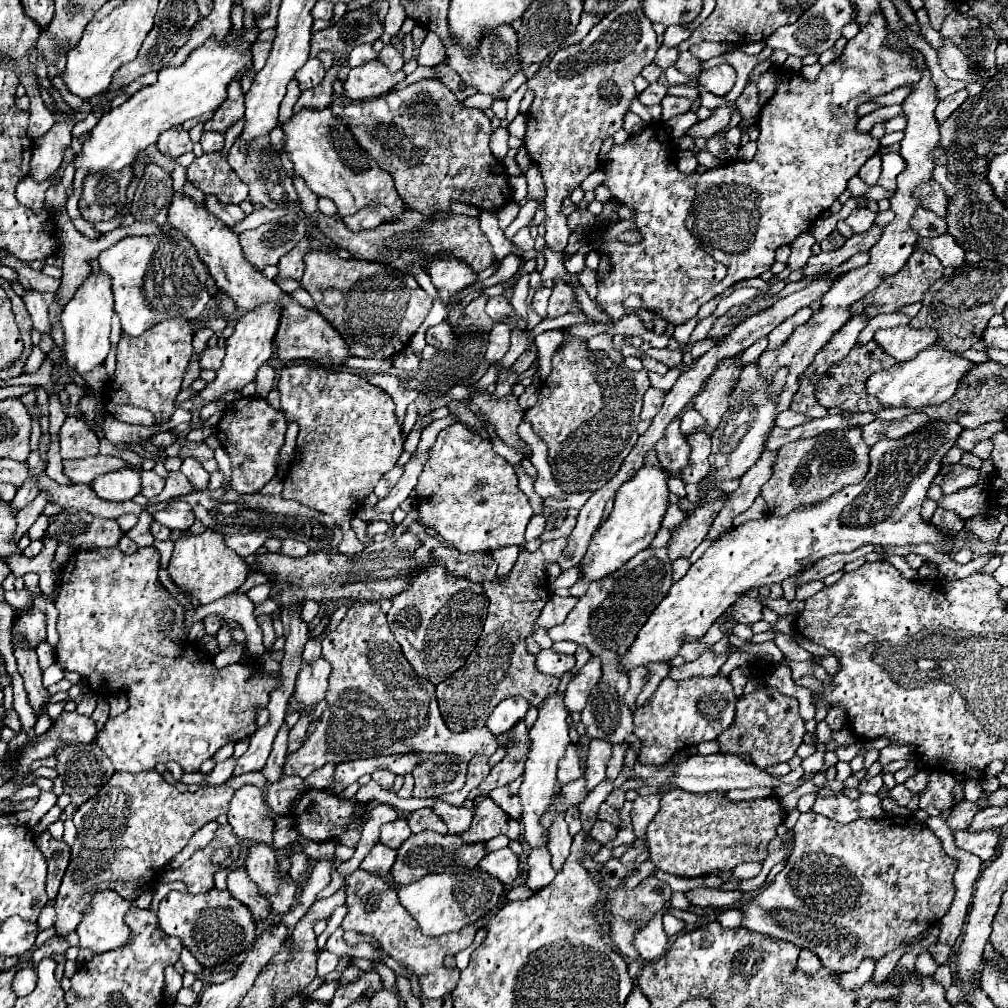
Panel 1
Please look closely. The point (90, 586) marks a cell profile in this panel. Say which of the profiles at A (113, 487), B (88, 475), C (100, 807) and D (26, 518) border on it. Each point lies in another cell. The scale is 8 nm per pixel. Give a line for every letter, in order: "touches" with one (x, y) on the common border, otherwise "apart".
A: apart
B: apart
C: touches (134, 773)
D: apart

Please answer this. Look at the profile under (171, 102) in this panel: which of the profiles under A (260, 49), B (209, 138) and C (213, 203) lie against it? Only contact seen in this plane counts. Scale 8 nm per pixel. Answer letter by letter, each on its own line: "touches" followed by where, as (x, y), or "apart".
A: touches (250, 53)
B: apart
C: apart

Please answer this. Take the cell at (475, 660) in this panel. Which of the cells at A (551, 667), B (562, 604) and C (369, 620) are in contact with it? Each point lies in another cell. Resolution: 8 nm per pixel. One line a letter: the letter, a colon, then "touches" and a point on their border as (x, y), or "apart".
A: touches (542, 671)
B: touches (541, 610)
C: touches (443, 718)

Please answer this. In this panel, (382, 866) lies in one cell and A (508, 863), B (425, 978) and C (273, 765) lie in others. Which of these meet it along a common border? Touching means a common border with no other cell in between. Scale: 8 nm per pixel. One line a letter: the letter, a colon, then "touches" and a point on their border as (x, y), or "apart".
A: apart
B: touches (378, 876)
C: apart

